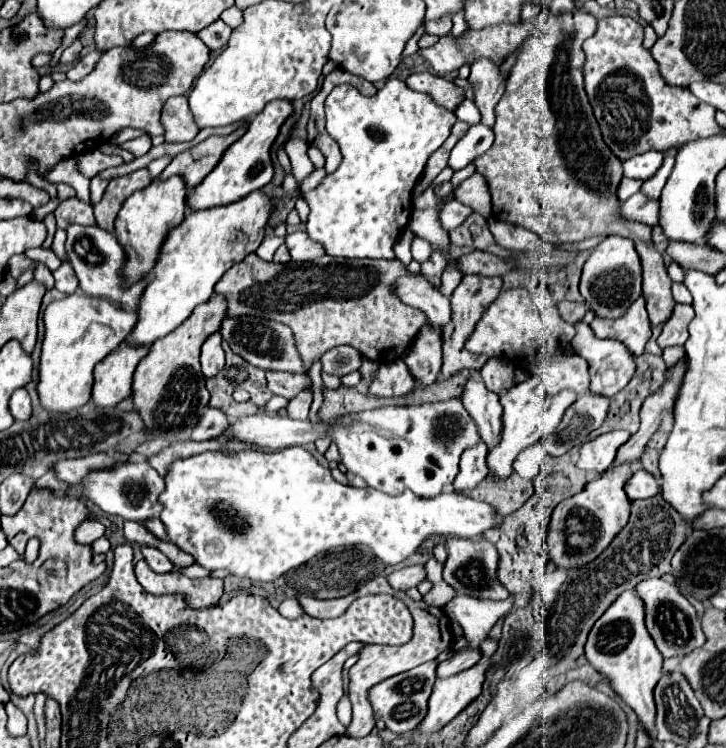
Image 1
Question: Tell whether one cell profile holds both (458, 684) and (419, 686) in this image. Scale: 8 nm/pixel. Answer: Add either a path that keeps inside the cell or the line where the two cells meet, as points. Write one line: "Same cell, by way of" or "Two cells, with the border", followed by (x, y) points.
Two cells, with the border (415, 731), (416, 728), (420, 726), (421, 721), (423, 721), (425, 715), (427, 714), (428, 700), (431, 696), (436, 678)

